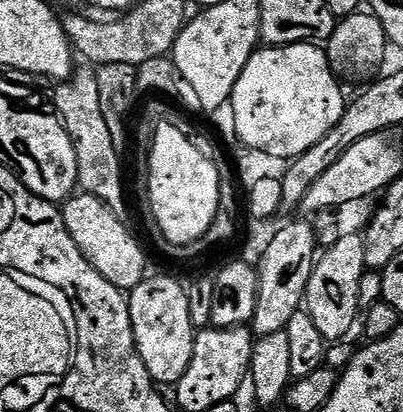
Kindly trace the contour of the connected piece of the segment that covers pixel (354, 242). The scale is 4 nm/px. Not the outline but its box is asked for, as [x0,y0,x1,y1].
[306,232,366,341]

